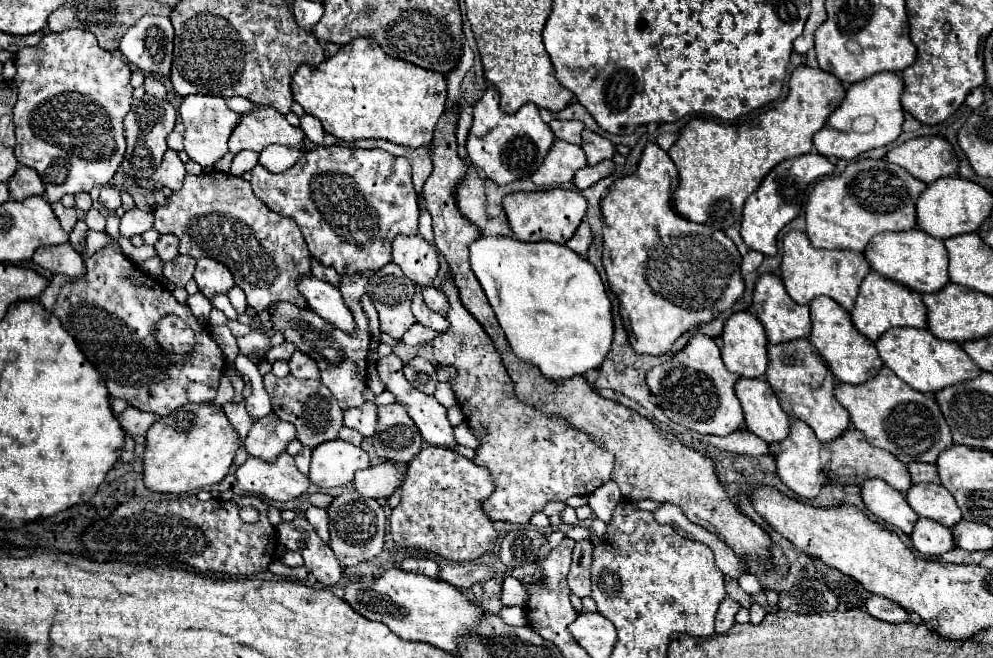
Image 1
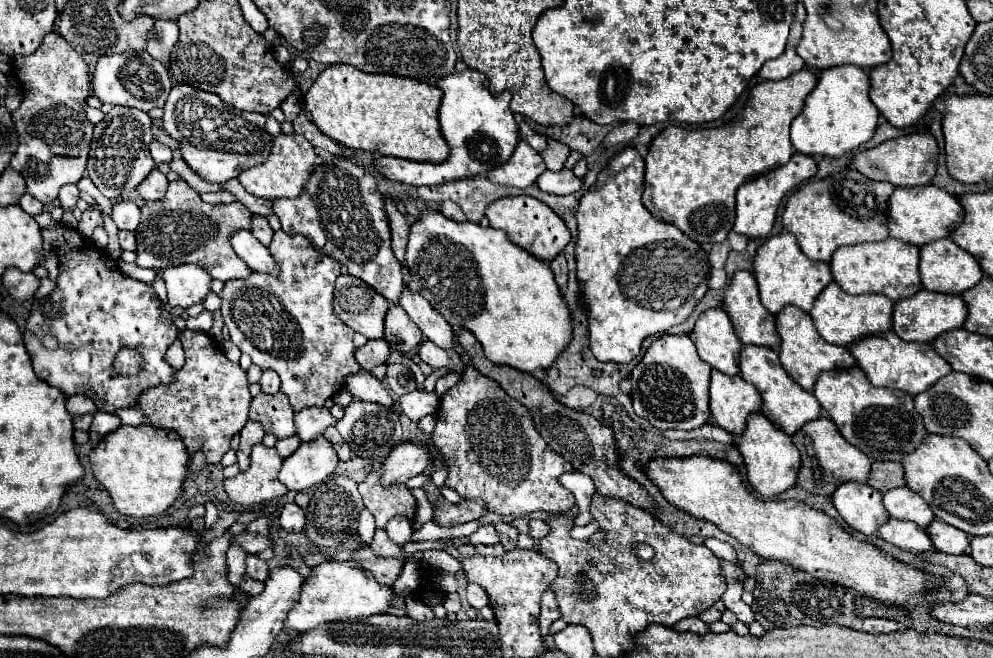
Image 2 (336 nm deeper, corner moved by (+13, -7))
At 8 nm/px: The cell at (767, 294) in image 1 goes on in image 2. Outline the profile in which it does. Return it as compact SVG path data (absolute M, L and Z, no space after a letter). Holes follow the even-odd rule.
M736 271L726 293L724 293L724 309L728 311L734 331L738 335L738 339L744 345L764 345L764 347L772 347L778 349L780 345L780 337L776 333L776 319L772 313L768 313L758 297L758 283L754 279L754 275L750 271Z

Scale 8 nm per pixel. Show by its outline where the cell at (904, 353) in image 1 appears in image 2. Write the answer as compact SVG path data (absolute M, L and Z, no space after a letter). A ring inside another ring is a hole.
M894 331L862 337L860 341L850 345L850 353L854 355L858 367L864 371L864 375L874 387L900 389L910 395L926 391L940 377L946 377L952 371L952 367L934 351L930 343L906 343Z

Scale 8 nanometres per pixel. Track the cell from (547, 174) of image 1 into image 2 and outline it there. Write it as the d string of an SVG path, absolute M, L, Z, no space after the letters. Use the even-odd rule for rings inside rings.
M520 141L506 165L492 169L486 173L490 181L496 185L510 185L510 187L530 187L534 185L536 177L544 173L546 165L538 151L534 151L526 141Z

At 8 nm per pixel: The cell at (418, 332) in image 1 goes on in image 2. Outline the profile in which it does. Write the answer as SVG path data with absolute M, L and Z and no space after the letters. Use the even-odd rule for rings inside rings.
M374 339L374 341L368 341L364 347L354 349L354 357L358 365L366 371L372 371L378 365L384 365L388 361L388 355L390 355L390 345L384 339Z

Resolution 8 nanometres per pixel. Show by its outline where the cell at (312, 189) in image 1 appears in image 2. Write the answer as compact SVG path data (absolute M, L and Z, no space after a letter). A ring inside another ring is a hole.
M346 157L320 165L308 179L304 193L296 199L274 201L274 213L288 235L304 235L314 249L348 267L348 273L368 283L388 303L398 303L402 293L402 265L390 249L390 227L382 193L374 177Z

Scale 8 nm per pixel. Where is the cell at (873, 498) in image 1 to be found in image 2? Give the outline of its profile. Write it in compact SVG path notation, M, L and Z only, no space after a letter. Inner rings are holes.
M844 483L832 493L832 505L854 531L868 537L888 521L888 511L882 505L882 495L868 483Z

